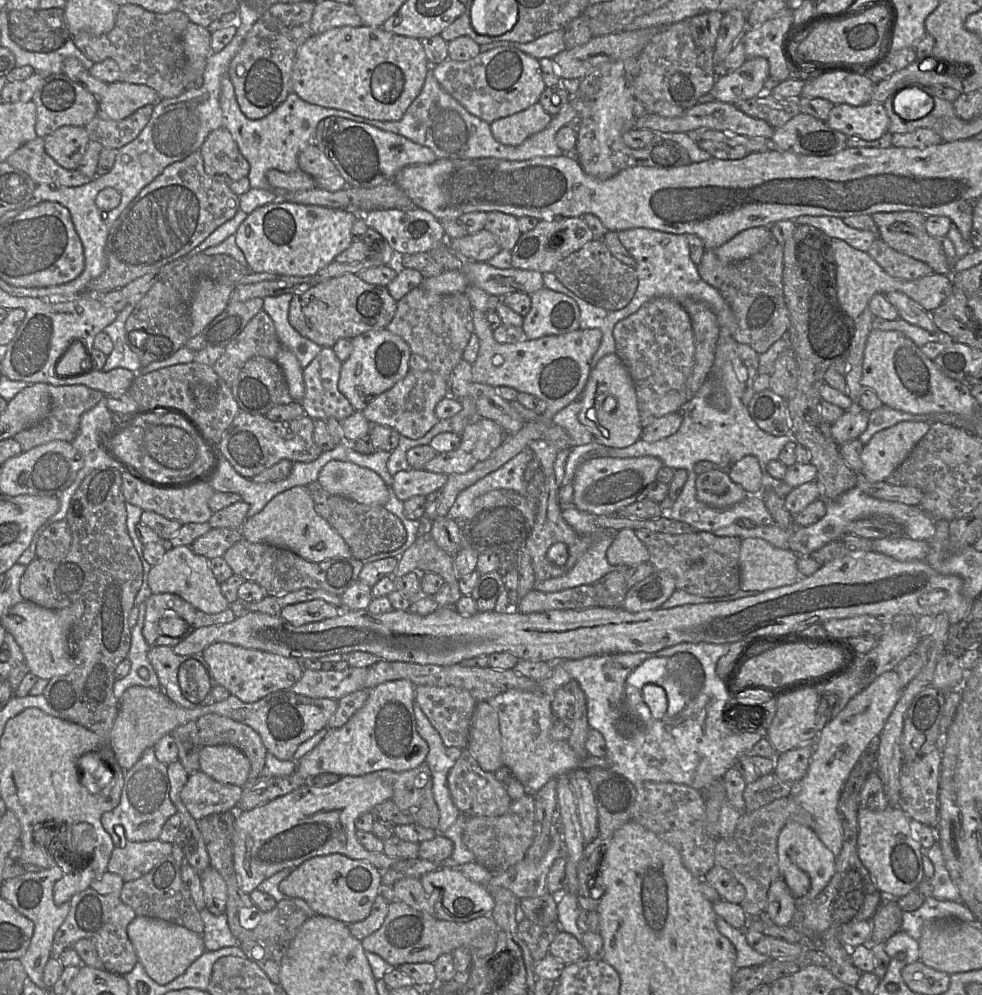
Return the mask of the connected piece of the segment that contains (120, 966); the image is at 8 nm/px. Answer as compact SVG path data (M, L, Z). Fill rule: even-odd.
M92 888L75 894L69 903L69 913L53 939L52 958L57 959L64 950L72 948L75 942L88 938L94 943L105 970L122 976L131 972L138 962L137 954L127 934L128 925L137 917L134 910L119 897L101 895Z

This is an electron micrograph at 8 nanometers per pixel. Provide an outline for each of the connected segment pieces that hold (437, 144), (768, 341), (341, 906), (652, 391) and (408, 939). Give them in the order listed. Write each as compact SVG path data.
M432 68L428 71L422 90L419 95L410 104L403 117L398 121L379 121L371 120L362 117L364 120L368 120L367 124L375 126L379 129L393 132L404 136L415 143L430 148L438 159L477 159L477 158L498 158L509 161L523 161L529 160L535 157L558 157L564 152L557 146L555 142L555 136L557 131L567 126L573 119L579 118L578 111L574 108L574 99L572 98L570 103L563 107L559 113L552 116L549 125L542 131L530 136L523 143L518 146L504 145L498 142L492 135L490 124L480 118L469 113L457 100L455 100L450 94L448 94L436 80Z
M773 240L757 253L730 263L721 262L714 250L705 250L697 265L698 273L703 281L721 293L732 309L737 321L733 338L763 354L777 340L787 337L789 327L789 312L782 284L783 244Z
M342 854L316 856L294 868L281 881L279 889L289 899L305 900L316 914L349 924L369 916L382 886L381 872L366 861L354 860Z
M656 298L620 320L613 329L615 353L633 380L642 428L656 419L680 413L688 401L686 381L694 365L695 336L691 320L676 300Z
M393 901L388 906L387 916L381 927L361 940L365 951L375 953L382 957L393 967L404 963L434 963L439 956L451 954L455 949L466 947L470 950L472 963L475 959L487 959L503 951L506 954L506 934L497 926L491 916L483 916L473 919L469 922L451 922L438 919L435 915L420 912L401 901Z

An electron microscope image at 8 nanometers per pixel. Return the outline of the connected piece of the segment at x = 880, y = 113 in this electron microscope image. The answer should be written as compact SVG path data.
M870 101L859 106L836 104L826 123L847 137L872 141L888 132L890 121L883 103Z

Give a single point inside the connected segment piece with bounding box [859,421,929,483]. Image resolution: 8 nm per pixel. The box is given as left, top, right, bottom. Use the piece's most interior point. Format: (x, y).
(887, 449)

